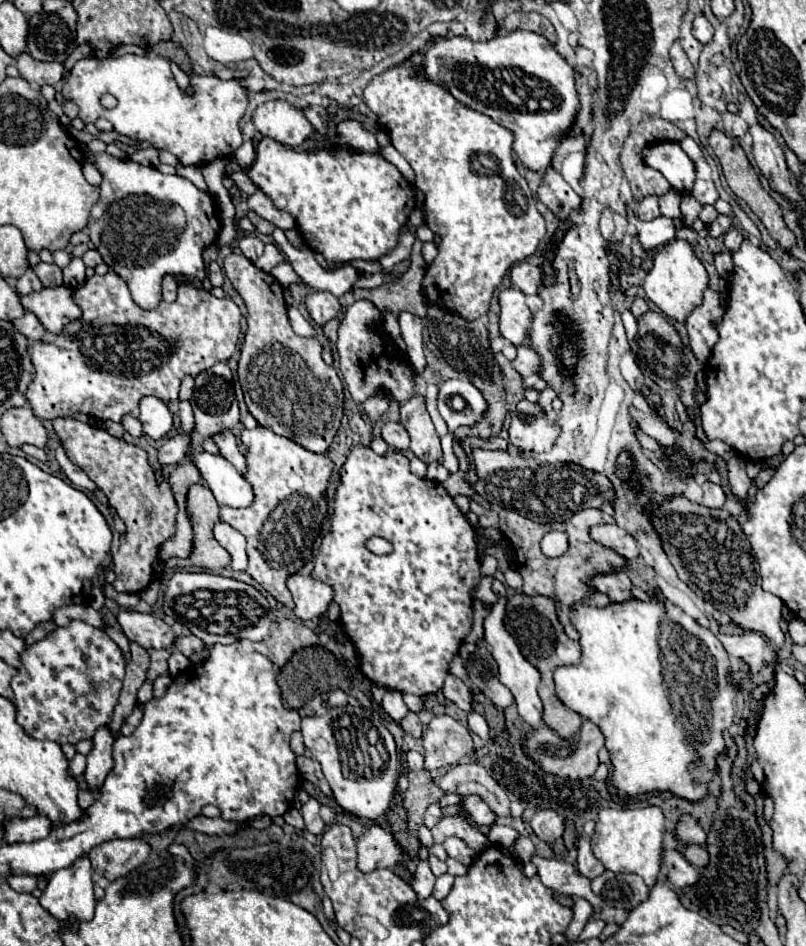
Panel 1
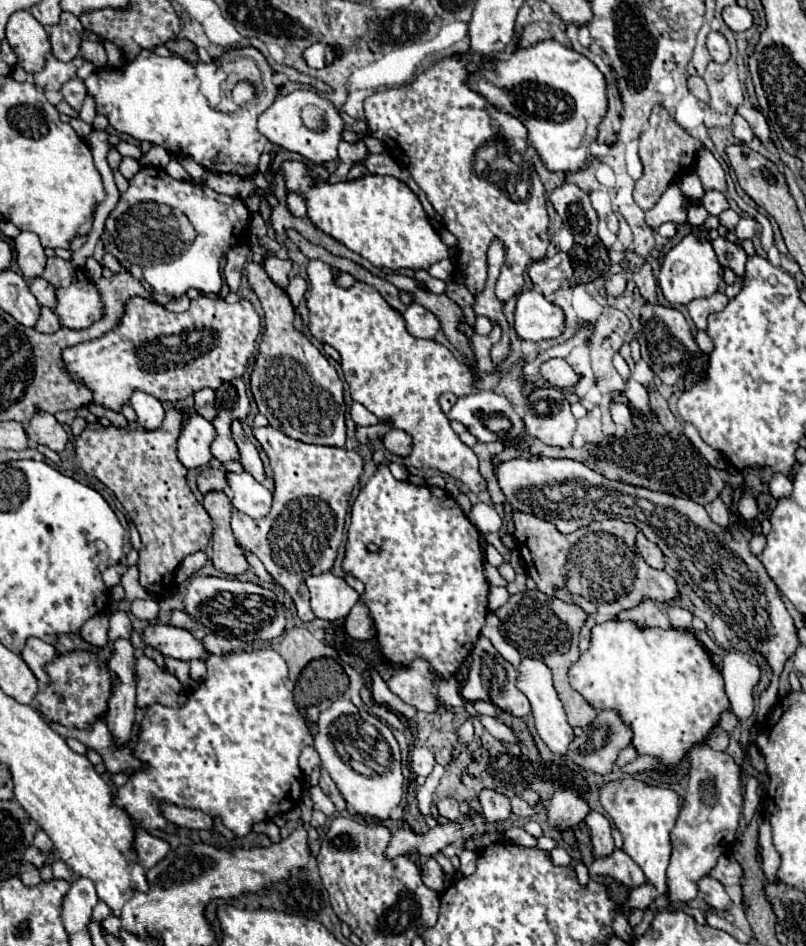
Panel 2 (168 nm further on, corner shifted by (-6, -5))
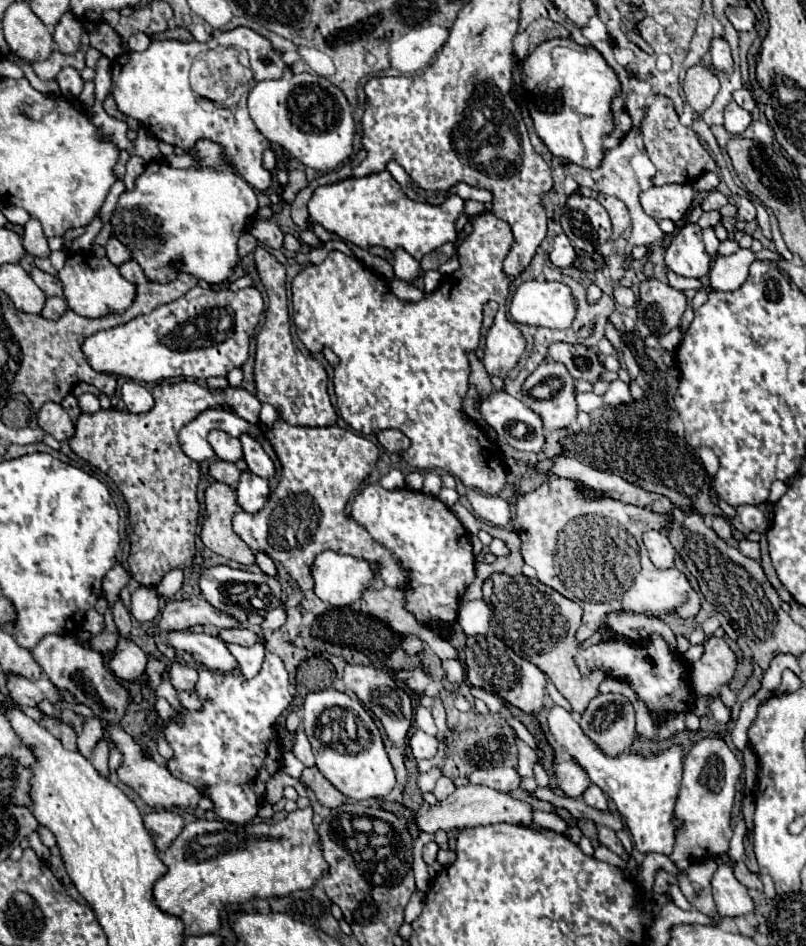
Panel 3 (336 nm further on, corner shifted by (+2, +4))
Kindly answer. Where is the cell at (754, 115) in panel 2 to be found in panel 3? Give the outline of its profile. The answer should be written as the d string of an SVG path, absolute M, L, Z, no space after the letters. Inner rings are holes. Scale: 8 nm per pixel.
M740 89L740 91L734 91L734 101L738 105L742 105L746 111L752 111L756 107L754 99L752 99L752 93L748 89Z

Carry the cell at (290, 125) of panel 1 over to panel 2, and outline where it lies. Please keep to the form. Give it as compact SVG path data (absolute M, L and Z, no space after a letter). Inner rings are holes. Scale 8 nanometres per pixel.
M296 90L288 96L278 96L274 104L268 110L264 110L258 118L258 132L264 134L272 144L278 144L290 152L298 152L314 164L322 164L322 162L326 164L338 158L336 148L338 142L342 140L342 130L344 130L344 122L338 116L338 110L326 98L318 96L314 90ZM306 108L320 110L320 118L314 128L310 128L302 116Z

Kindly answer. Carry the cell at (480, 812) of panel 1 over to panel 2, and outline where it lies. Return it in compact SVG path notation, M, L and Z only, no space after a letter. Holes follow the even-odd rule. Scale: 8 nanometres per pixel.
M482 790L478 800L482 804L482 814L488 822L504 822L510 816L510 802L506 796L496 794L494 790Z

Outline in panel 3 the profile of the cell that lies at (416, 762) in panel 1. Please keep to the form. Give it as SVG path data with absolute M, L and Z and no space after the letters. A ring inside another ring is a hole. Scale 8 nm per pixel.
M414 731L414 735L410 737L410 749L416 759L434 759L438 753L438 745L440 741L424 731Z

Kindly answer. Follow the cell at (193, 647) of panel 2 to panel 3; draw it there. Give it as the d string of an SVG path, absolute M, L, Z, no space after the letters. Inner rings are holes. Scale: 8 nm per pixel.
M168 633L168 645L172 645L176 651L190 653L198 663L202 663L208 669L214 671L226 671L232 673L240 669L234 655L226 649L224 641L220 637L208 635L208 633Z

